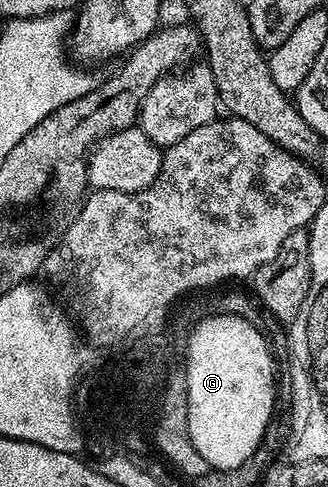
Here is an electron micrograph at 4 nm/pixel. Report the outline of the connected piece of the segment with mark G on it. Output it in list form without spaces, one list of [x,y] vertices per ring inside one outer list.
[[[218,314],[196,329],[192,340],[192,395],[188,398],[188,434],[202,459],[216,471],[242,467],[261,448],[276,405],[276,377],[272,374],[270,341],[255,324],[234,314]]]

